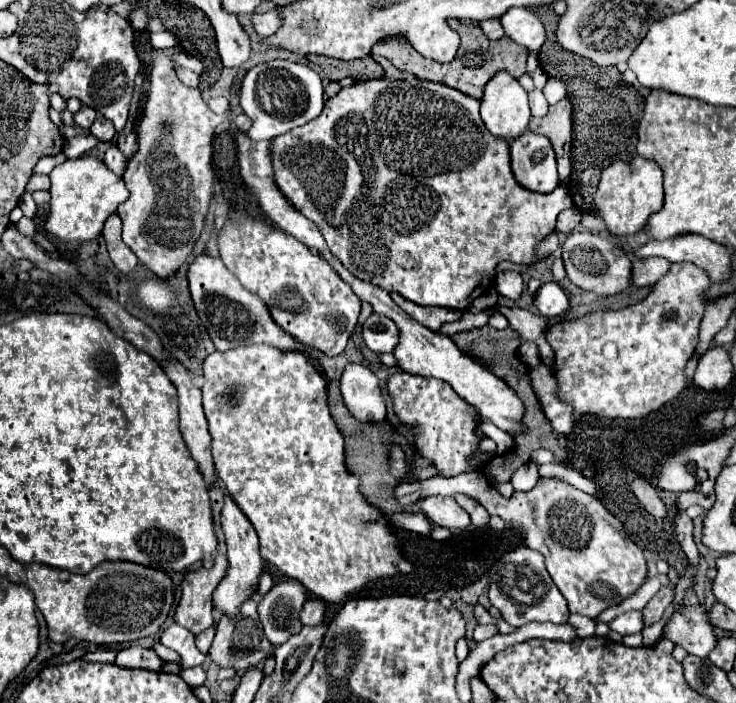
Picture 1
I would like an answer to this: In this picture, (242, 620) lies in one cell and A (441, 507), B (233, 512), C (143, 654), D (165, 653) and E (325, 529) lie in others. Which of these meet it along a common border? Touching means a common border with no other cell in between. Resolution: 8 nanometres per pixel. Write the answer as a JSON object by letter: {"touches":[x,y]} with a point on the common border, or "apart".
{"A":"apart","B":{"touches":[239,606]},"C":"apart","D":"apart","E":"apart"}

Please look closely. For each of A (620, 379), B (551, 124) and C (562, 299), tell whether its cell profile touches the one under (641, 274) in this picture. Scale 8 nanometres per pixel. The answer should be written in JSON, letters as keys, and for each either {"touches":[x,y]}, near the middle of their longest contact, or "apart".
{"A":{"touches":[664,275]},"B":"apart","C":"apart"}

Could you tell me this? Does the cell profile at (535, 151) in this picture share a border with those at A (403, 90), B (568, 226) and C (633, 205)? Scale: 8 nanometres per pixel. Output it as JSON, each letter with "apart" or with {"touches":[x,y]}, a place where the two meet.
{"A":{"touches":[518,181]},"B":"apart","C":"apart"}

